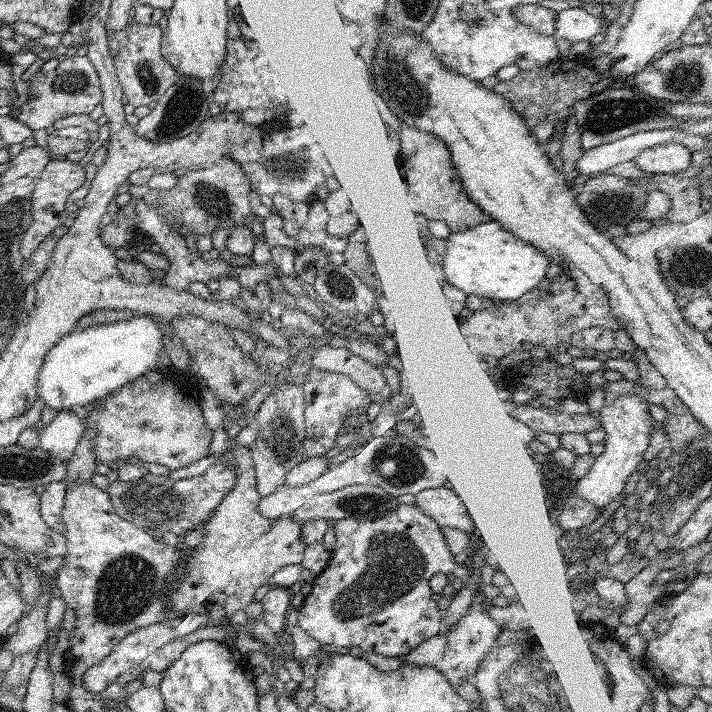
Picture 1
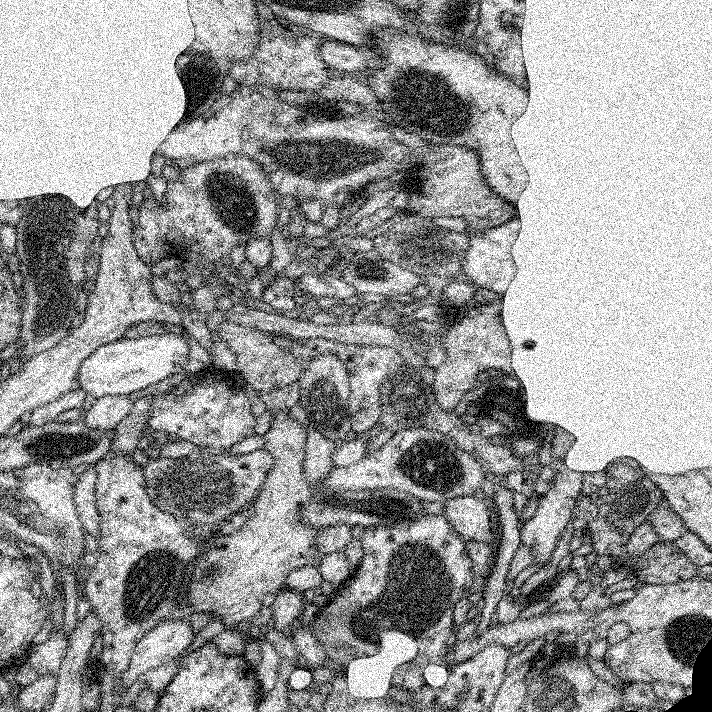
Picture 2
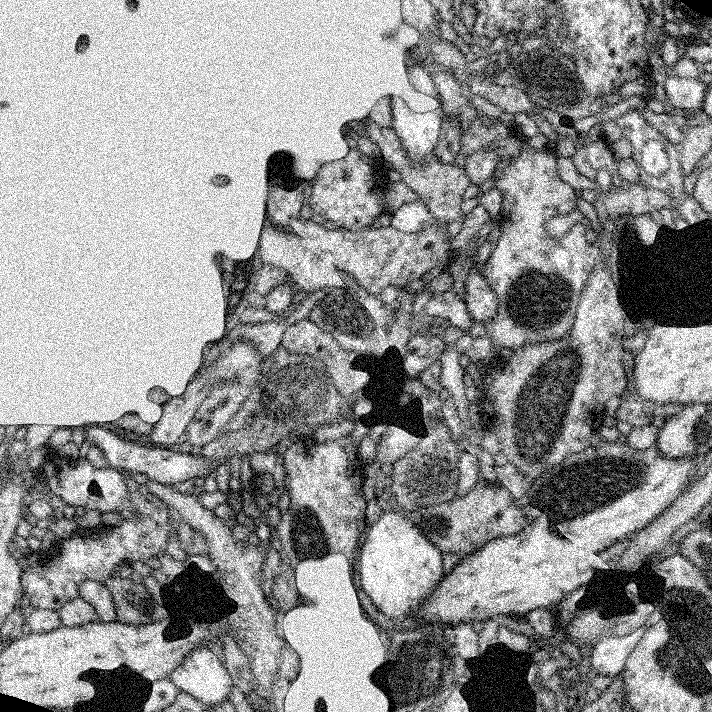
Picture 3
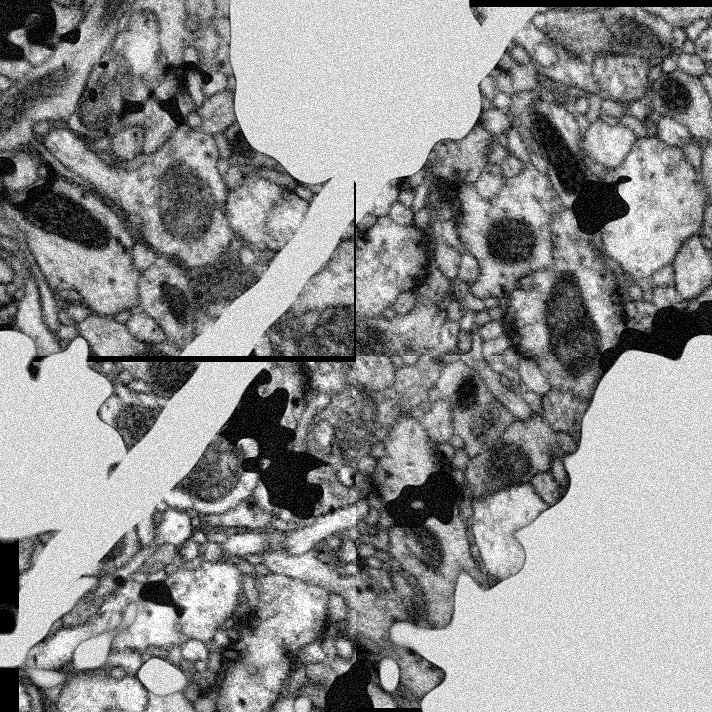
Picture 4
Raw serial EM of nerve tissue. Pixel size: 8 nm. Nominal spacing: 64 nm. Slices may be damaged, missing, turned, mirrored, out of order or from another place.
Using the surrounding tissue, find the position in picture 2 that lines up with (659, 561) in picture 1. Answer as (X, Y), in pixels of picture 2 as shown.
(607, 578)

